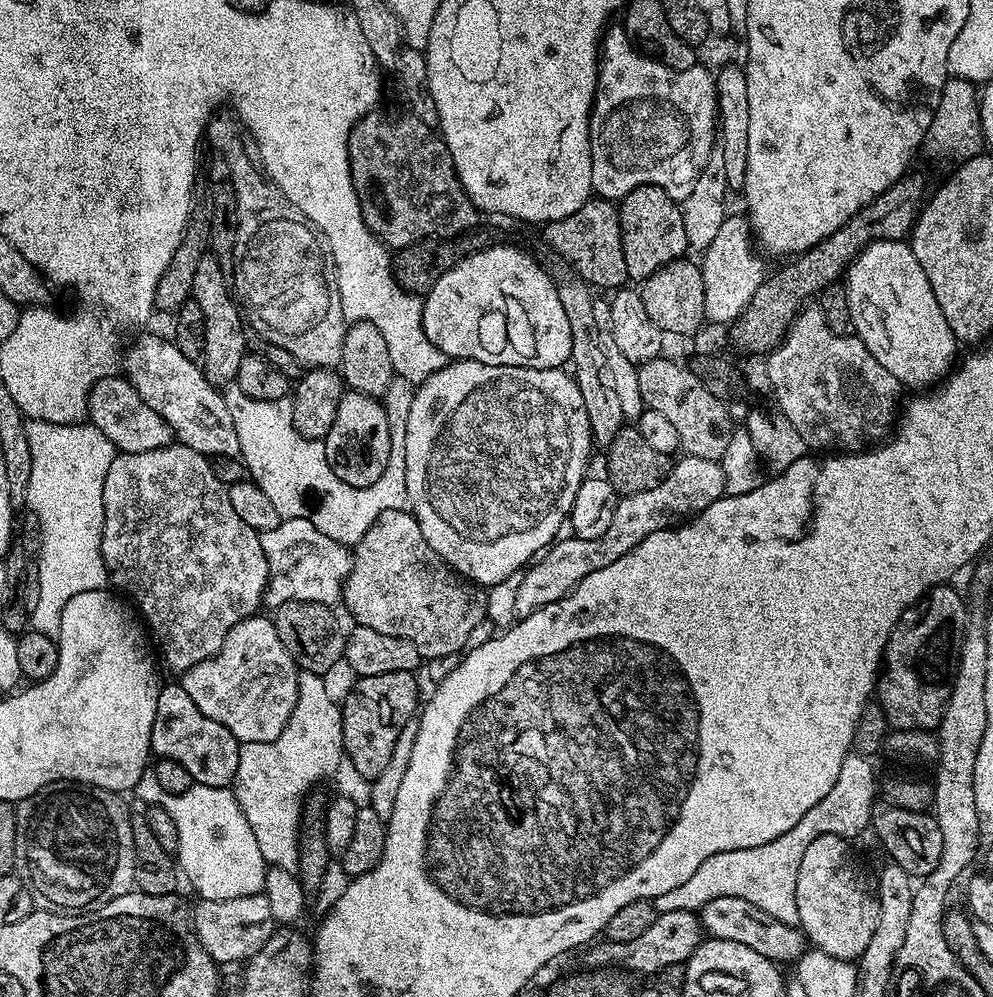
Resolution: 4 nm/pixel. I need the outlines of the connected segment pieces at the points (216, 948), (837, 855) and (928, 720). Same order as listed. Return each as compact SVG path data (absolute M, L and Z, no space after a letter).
M263 893L224 900L200 900L194 908L194 931L217 965L247 961L262 948L276 928L269 900Z
M822 834L822 838L814 838L814 842L806 846L802 866L798 866L796 901L798 927L807 943L834 958L855 961L858 956L856 935L865 928L862 917L852 916L852 904L862 903L868 892L870 896L870 884L867 874L860 872L859 862L852 860L852 848L848 844L851 843L845 837Z
M952 586L931 588L906 609L888 635L882 671L878 676L878 703L893 729L939 729L950 690L954 686L969 615L969 609L964 609L963 598Z

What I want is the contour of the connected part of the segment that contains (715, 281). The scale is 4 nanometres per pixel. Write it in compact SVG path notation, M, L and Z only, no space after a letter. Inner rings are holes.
M725 215L714 242L710 242L710 246L703 249L704 260L699 261L702 286L706 294L704 319L709 325L728 326L735 322L742 314L742 310L746 310L750 298L754 298L754 292L758 290L758 286L762 286L766 275L765 257L761 255L754 243L752 225L747 215L732 215Z

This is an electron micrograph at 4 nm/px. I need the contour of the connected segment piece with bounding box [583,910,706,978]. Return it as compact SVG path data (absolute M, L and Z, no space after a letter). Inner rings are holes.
M670 910L657 914L654 922L650 922L649 928L639 938L634 938L634 942L626 942L625 944L596 942L583 955L585 954L584 960L588 963L585 965L589 969L619 966L629 973L641 972L642 975L652 978L657 972L666 970L666 966L684 964L694 954L694 950L698 950L698 946L704 943L705 939L704 923L696 912Z

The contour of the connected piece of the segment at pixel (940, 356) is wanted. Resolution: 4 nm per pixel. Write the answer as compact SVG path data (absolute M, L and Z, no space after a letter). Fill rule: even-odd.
M875 240L870 246L863 248L853 258L842 277L846 290L846 302L850 302L850 318L852 332L898 378L905 389L924 390L936 386L947 377L957 363L956 335L950 330L950 322L942 314L942 306L938 306L938 298L934 298L934 290L930 290L930 278L926 278L926 270L914 258L911 243L904 240Z

